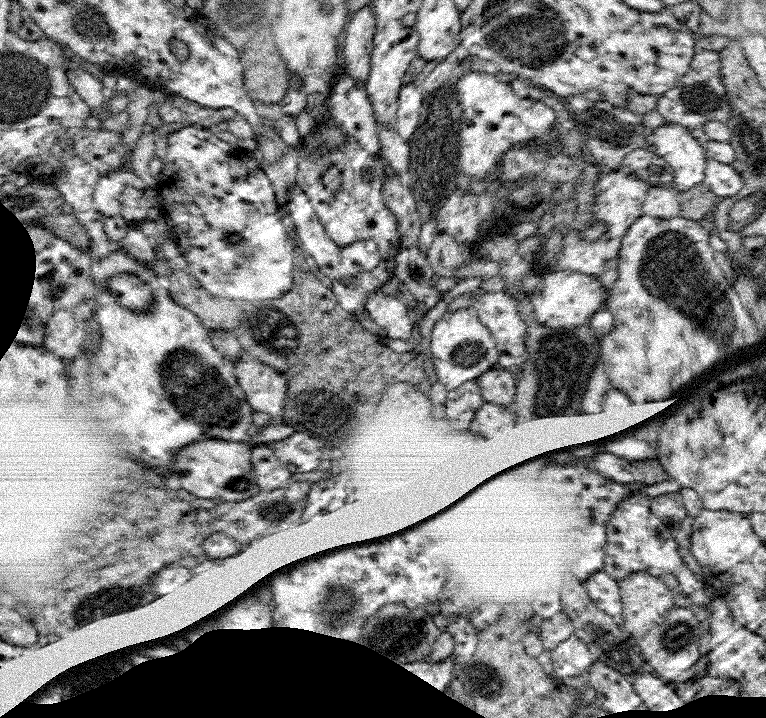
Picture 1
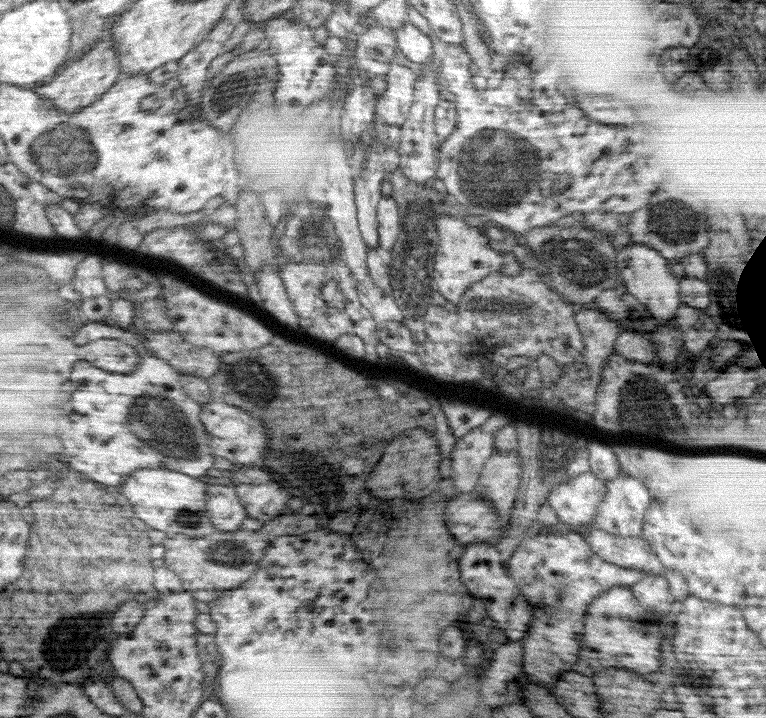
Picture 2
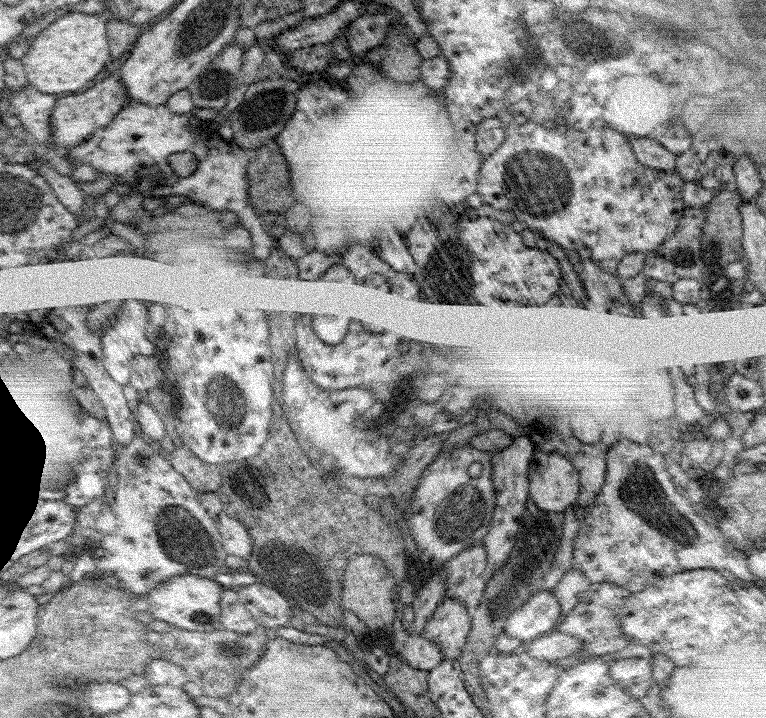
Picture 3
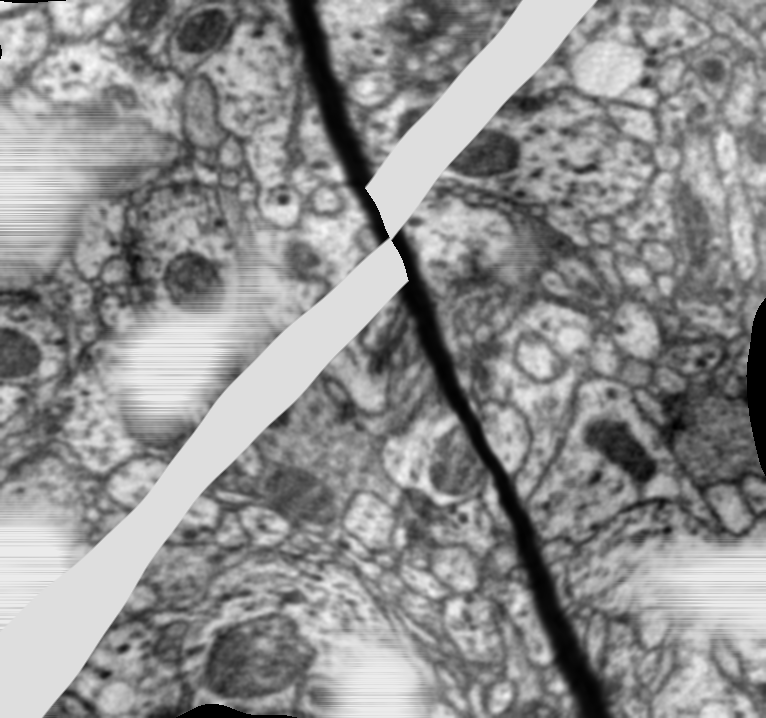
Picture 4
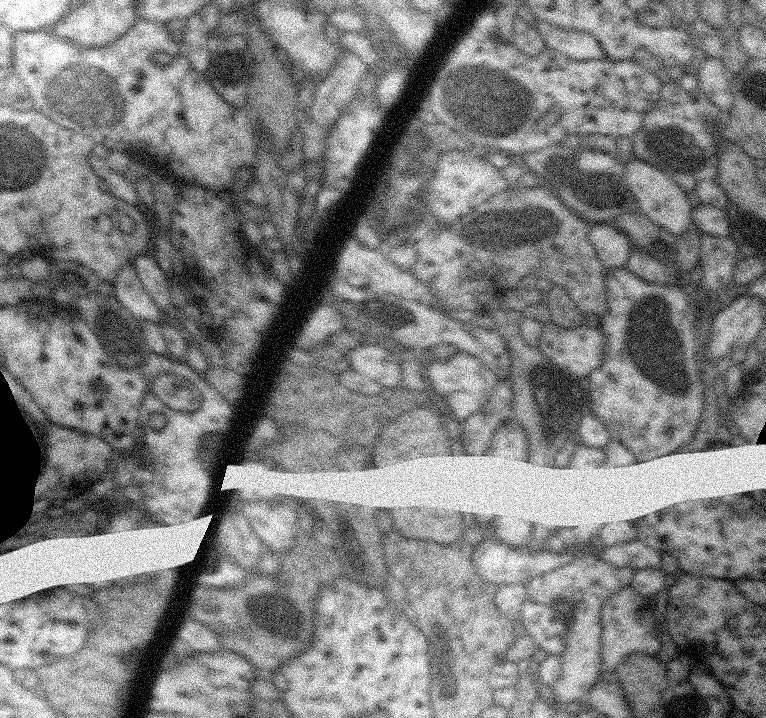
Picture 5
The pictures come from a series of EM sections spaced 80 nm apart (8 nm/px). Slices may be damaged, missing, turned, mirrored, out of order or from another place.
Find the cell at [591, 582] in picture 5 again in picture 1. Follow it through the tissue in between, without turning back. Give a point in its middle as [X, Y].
[579, 500]

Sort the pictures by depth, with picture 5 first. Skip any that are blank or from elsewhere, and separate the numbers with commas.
5, 2, 1, 3, 4

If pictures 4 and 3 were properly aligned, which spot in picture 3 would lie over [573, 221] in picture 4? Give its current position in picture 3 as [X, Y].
[609, 261]

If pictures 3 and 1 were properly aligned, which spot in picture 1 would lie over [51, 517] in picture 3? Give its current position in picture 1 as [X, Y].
[38, 376]

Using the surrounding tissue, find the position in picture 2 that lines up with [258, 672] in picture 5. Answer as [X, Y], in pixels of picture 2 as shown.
[206, 606]

